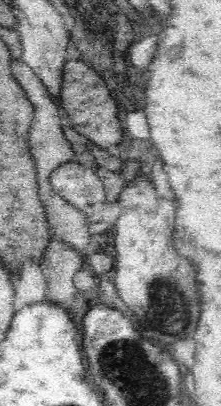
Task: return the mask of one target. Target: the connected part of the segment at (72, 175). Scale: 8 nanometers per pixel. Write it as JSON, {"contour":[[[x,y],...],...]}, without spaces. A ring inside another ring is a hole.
{"contour":[[[77,159],[67,161],[63,165],[57,166],[55,171],[51,173],[50,184],[57,198],[65,200],[75,210],[85,214],[87,223],[91,224],[103,219],[103,210],[107,206],[106,192],[101,179],[96,174],[96,170],[87,168],[87,166],[78,162]]]}

